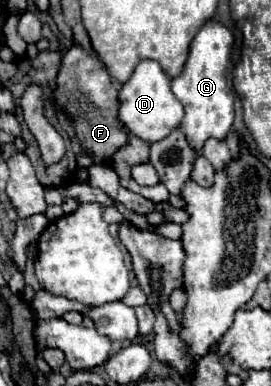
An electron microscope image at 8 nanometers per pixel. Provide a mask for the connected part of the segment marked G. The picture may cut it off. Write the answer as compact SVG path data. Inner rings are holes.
M207 19L189 47L189 59L185 69L179 77L171 81L173 95L185 107L185 117L181 121L181 131L187 135L187 141L193 149L201 151L203 143L209 137L225 139L231 125L233 125L233 91L227 85L227 69L231 65L231 47L233 47L233 33L229 27L215 19Z

